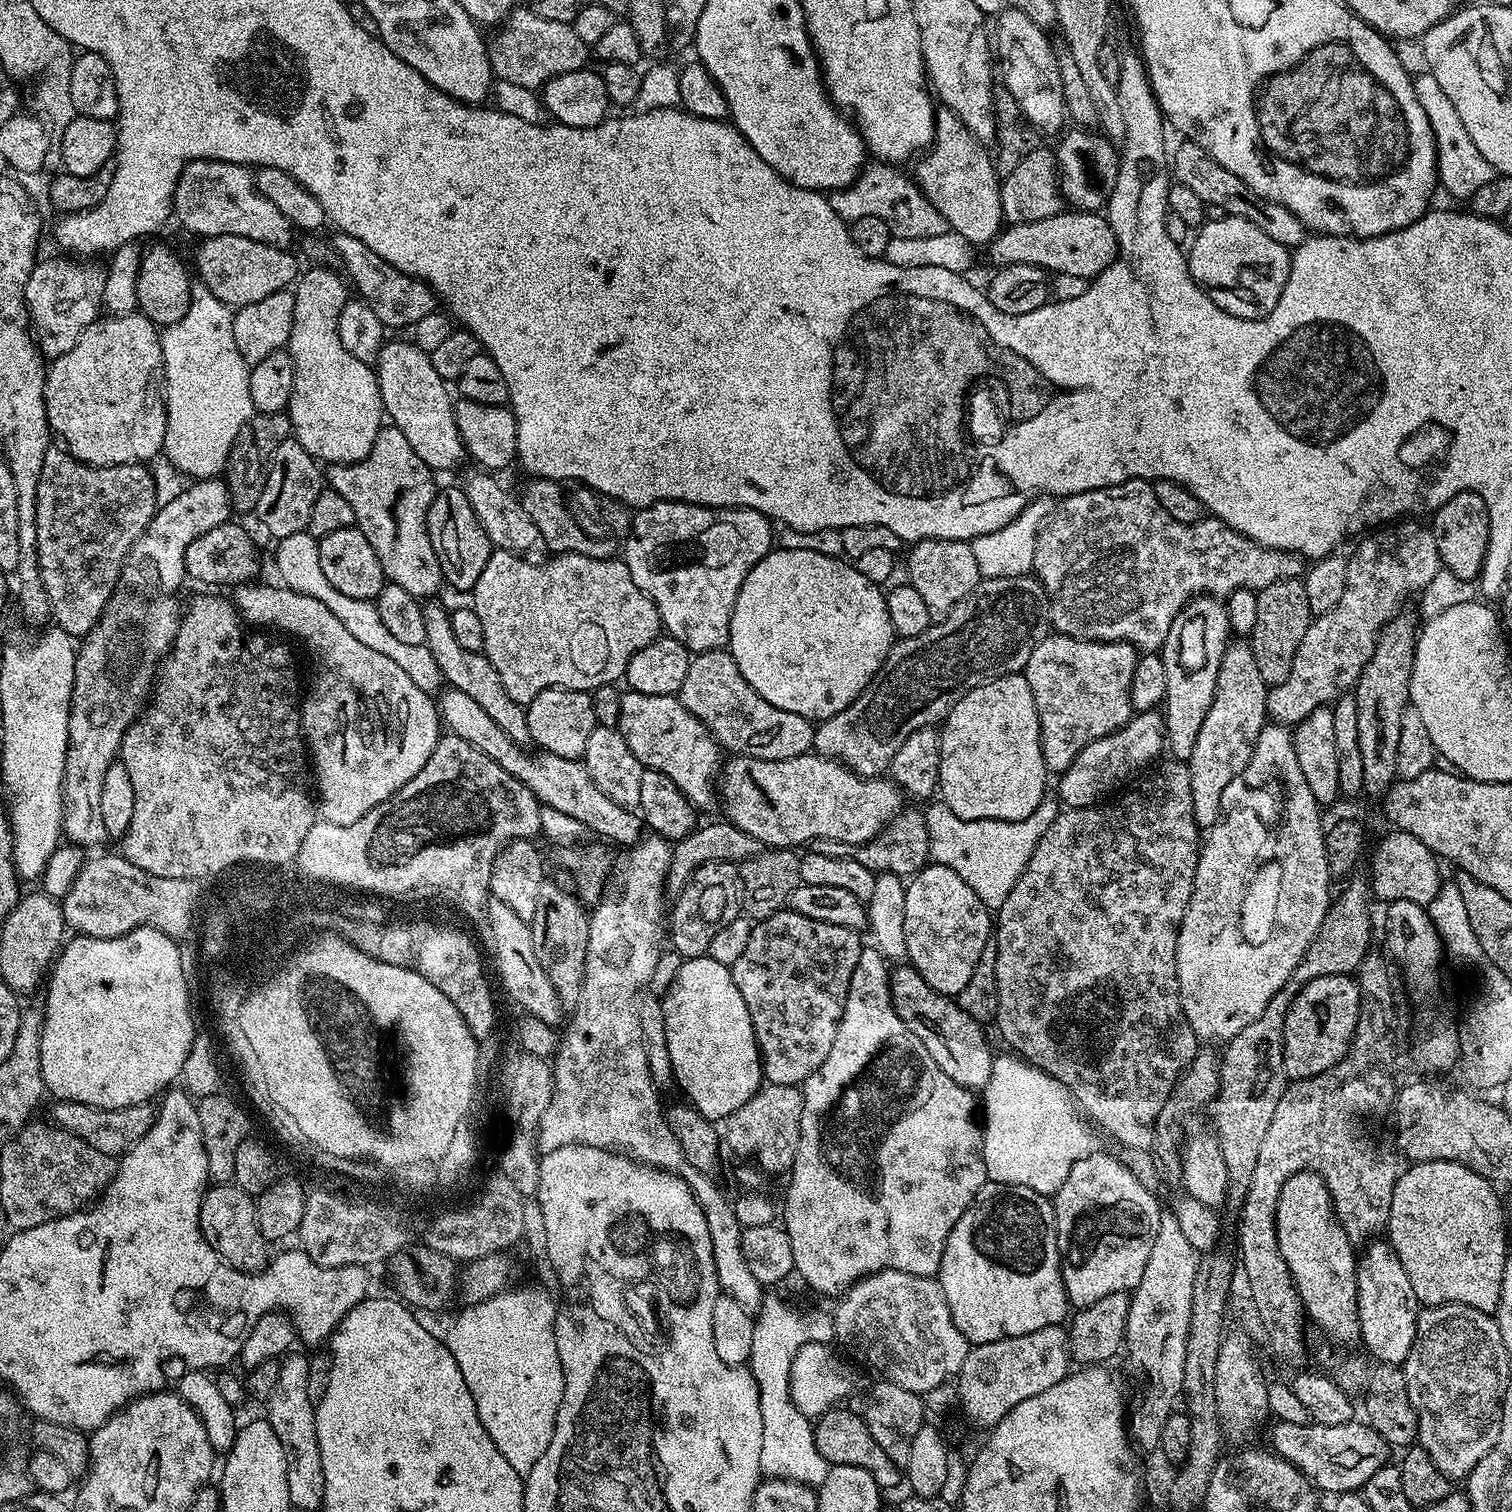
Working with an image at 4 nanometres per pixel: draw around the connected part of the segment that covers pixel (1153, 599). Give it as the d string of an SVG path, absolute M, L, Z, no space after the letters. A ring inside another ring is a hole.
M1127 480L1121 484L1111 484L1098 490L1090 490L1082 494L1063 497L1053 507L1052 515L1044 521L1044 526L1040 529L1036 539L1034 562L1032 563L1032 572L1048 595L1052 628L1059 635L1078 636L1082 640L1097 640L1098 642L1132 644L1141 653L1156 652L1161 648L1166 642L1166 634L1170 634L1170 626L1174 626L1174 618L1183 610L1192 597L1207 594L1217 598L1226 598L1230 593L1239 588L1259 590L1269 586L1272 582L1278 582L1279 579L1303 577L1305 571L1305 557L1299 556L1296 552L1287 552L1286 550L1262 546L1250 538L1246 538L1238 530L1234 530L1221 520L1205 518L1193 524L1187 524L1186 522L1177 522L1175 518L1170 518L1170 514L1166 514L1166 510L1162 510L1162 506L1158 503L1158 498L1154 498L1152 484L1147 480Z

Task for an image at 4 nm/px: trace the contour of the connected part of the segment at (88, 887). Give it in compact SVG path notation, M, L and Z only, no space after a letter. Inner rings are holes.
M123 854L96 856L81 866L76 881L62 896L64 923L73 933L94 938L118 938L135 928L153 928L180 942L183 936L193 935L201 907L200 888L194 880L146 874Z

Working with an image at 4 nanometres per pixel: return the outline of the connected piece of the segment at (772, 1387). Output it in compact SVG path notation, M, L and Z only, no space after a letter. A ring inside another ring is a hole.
M772 1294L765 1295L759 1315L755 1317L754 1346L750 1346L748 1364L772 1364L772 1373L759 1373L758 1376L762 1410L761 1473L768 1478L796 1480L799 1484L819 1486L826 1478L830 1465L815 1445L813 1421L804 1416L798 1406L794 1406L790 1394L790 1366L800 1347L819 1341L820 1332L832 1332L832 1316L803 1316L795 1312L786 1301Z

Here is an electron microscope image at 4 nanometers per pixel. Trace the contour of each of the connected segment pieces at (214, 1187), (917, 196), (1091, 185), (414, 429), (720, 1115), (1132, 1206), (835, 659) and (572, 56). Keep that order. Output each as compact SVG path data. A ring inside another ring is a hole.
M234 1182L213 1183L205 1191L204 1201L200 1207L200 1229L213 1250L239 1272L255 1274L269 1267L268 1248L270 1244L264 1239L262 1230L258 1230L256 1201Z
M885 163L867 167L855 183L843 189L835 189L830 195L831 209L845 223L851 224L859 218L876 217L886 222L893 238L931 238L948 232L946 218L938 213L916 182L902 174L899 167Z
M1077 126L1071 130L1073 132L1065 131L1059 137L1060 145L1055 145L1054 148L1056 163L1062 173L1060 191L1065 201L1075 211L1100 212L1107 209L1108 199L1114 190L1114 182L1118 182L1120 152L1117 145L1111 144L1102 134Z
M389 339L378 354L374 371L380 387L384 411L391 427L402 430L406 442L410 442L410 446L414 446L414 454L418 454L418 458L422 458L422 462L426 462L428 468L440 473L446 471L447 468L456 468L463 460L466 460L464 443L458 434L454 396L448 393L449 385L440 377L438 370L434 370L434 362L429 353L423 352L411 339Z
M707 954L703 956L690 956L683 961L680 969L674 975L674 980L670 982L668 992L662 996L662 1003L665 1014L666 1047L670 1052L670 1066L675 1083L685 1092L687 1103L698 1109L705 1118L713 1122L723 1121L725 1116L734 1114L742 1102L746 1102L751 1096L762 1087L762 1061L760 1059L760 1048L756 1045L756 1035L754 1026L750 1022L750 1010L746 1010L746 1002L742 1002L742 994L738 994L738 986L734 986L732 969L722 962L714 962L714 958Z
M1093 1150L1074 1162L1070 1174L1066 1174L1066 1182L1062 1182L1054 1197L1060 1273L1068 1303L1073 1309L1090 1306L1098 1302L1098 1298L1106 1298L1106 1294L1131 1293L1138 1286L1142 1270L1146 1270L1150 1246L1154 1246L1154 1234L1158 1234L1158 1222L1162 1215L1162 1207L1152 1191L1149 1185L1142 1183L1130 1171L1123 1159L1115 1160L1099 1150Z
M780 546L768 552L757 562L754 570L746 574L746 582L742 582L738 598L734 602L734 614L730 618L730 634L726 648L731 652L738 670L742 670L742 678L746 678L746 682L750 682L750 686L754 686L754 690L758 690L758 694L762 694L762 698L770 702L770 706L778 706L778 710L790 710L794 714L802 714L802 718L819 722L846 710L846 706L850 706L850 702L854 702L854 698L858 698L858 694L866 690L874 674L878 674L882 662L886 662L894 643L894 633L890 622L890 610L886 610L884 598L885 593L881 585L870 581L865 574L860 573L855 563L839 556L818 554L814 550Z
M528 6L515 7L508 12L507 22L508 28L497 34L496 41L491 41L488 50L488 61L492 63L492 74L497 81L505 80L540 90L550 78L570 74L589 63L589 45L584 44L578 34L574 34L572 25L550 22L550 18L538 18L538 14Z

